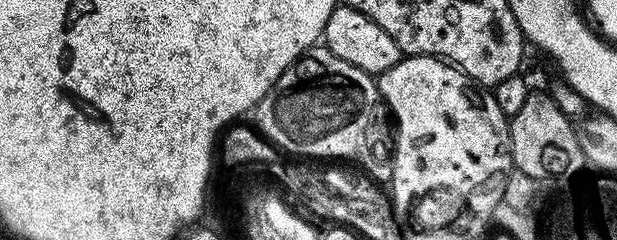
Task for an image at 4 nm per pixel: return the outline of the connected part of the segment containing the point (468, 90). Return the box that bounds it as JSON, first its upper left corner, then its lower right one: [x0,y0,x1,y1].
[378,56,512,210]

